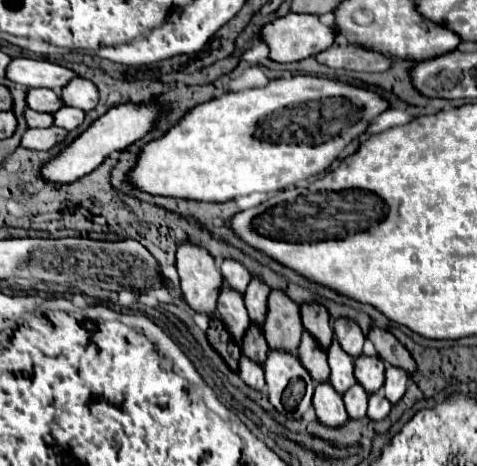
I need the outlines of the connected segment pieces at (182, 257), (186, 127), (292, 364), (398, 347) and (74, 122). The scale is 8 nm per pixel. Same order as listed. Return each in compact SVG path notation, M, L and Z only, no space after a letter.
M183 242L177 246L177 270L185 302L199 312L213 316L217 294L223 282L213 256L203 246Z
M307 74L271 80L263 88L227 92L219 98L195 106L165 136L149 142L143 148L139 162L131 172L131 182L139 190L145 190L149 194L191 198L203 202L227 202L233 200L235 196L247 196L253 192L275 192L281 188L285 190L295 182L309 180L311 176L327 172L329 166L341 156L343 148L361 134L365 134L373 118L385 112L387 108L389 104L379 100L377 92L343 84L339 80L317 78Z
M271 350L267 356L267 362L263 364L265 370L265 382L267 382L267 394L269 402L277 408L283 410L281 404L281 394L285 386L289 384L291 378L303 378L307 386L315 386L311 382L311 376L307 370L303 370L299 356L295 352L285 352L285 350Z
M371 326L367 338L375 344L375 350L377 350L379 358L381 358L385 364L399 366L399 368L407 370L409 374L415 370L415 362L413 362L413 358L409 356L407 348L405 348L389 330L383 330L383 328L379 328L379 326Z
M63 106L61 110L57 110L53 114L55 118L55 126L61 126L65 130L75 130L77 126L83 124L85 120L85 112L79 110L79 108L69 108L69 106Z

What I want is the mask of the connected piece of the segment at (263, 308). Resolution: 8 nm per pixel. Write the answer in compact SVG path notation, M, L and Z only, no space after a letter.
M257 276L251 278L243 298L245 298L245 306L249 310L249 316L253 322L263 324L265 320L265 312L267 312L267 296L269 296L271 288Z

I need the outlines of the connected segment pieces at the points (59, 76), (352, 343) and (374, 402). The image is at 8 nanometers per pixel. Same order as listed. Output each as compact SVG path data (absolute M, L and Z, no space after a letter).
M21 56L9 64L7 78L27 88L49 88L59 92L63 90L63 86L67 86L71 78L77 78L77 74L49 60L35 60Z
M339 318L333 324L333 332L341 344L341 348L351 354L353 358L357 358L363 352L363 342L365 336L361 332L361 328L357 326L355 320L347 320L347 318Z
M383 390L369 396L369 410L367 410L369 418L381 420L381 418L385 418L389 414L389 410L391 410L391 402L387 402Z

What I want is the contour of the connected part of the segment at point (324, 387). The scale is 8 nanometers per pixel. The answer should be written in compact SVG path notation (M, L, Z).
M329 382L317 384L313 394L313 408L317 418L327 426L339 426L349 418L341 394L337 394L337 390L331 390Z

